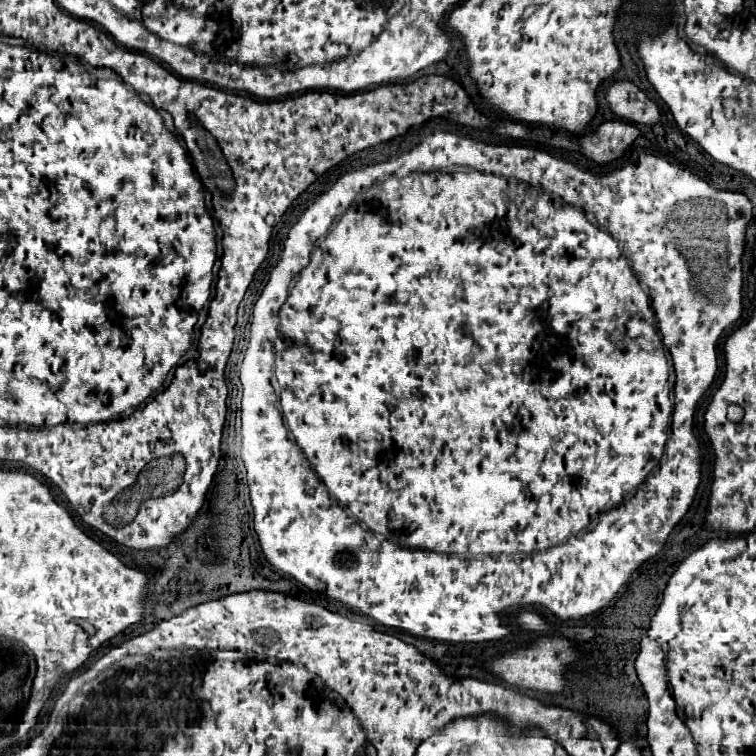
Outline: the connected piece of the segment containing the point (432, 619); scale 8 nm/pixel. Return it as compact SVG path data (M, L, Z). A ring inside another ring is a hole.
M438 117L438 118L436 118L436 119L432 119L432 120L430 120L430 121L428 121L428 122L427 122L427 123L429 123L429 124L424 124L424 125L427 125L427 126L424 126L424 125L421 125L421 126L416 126L416 127L413 127L413 128L411 128L411 129L409 129L409 130L408 130L408 132L407 132L407 133L406 133L406 134L405 134L405 135L402 135L402 136L400 136L400 137L396 137L396 138L394 138L394 139L392 139L392 140L390 140L390 141L388 141L388 142L386 142L386 143L381 143L381 144L379 144L379 145L377 145L377 146L374 146L374 147L371 147L371 148L368 148L368 149L365 149L365 150L364 150L364 151L360 151L360 152L358 152L358 153L355 153L355 154L354 154L354 155L352 155L352 156L350 156L350 157L348 157L348 158L347 158L347 159L345 159L345 160L344 160L344 161L342 161L342 162L341 162L341 163L339 163L339 164L338 164L338 165L336 165L336 166L334 166L334 167L332 167L332 169L331 169L331 168L330 168L330 169L329 169L329 170L328 170L328 171L327 171L327 172L326 172L326 173L324 173L324 174L323 174L323 175L322 175L322 176L320 176L320 177L319 177L319 178L318 178L318 179L317 179L317 180L316 180L316 181L315 181L315 182L314 182L314 183L313 183L313 184L312 184L312 185L311 185L311 186L310 186L310 187L309 187L309 188L308 188L308 189L307 189L307 190L306 190L306 191L305 191L305 192L304 192L304 193L303 193L303 194L302 194L302 197L301 197L301 194L300 194L300 195L299 195L299 196L298 196L298 197L297 197L297 198L296 198L296 200L295 200L295 201L294 201L294 203L293 203L293 205L294 205L294 204L295 204L295 203L297 203L297 202L305 202L305 201L306 201L306 202L307 202L307 201L308 201L308 200L307 200L307 199L309 199L309 202L310 202L310 199L315 199L315 198L316 198L316 197L317 197L317 195L320 195L320 194L322 194L322 192L323 192L323 190L324 190L324 189L325 189L325 188L326 188L326 187L330 187L330 186L331 186L331 185L333 185L333 186L332 186L332 189L330 189L330 191L328 191L328 193L324 193L324 195L320 195L320 197L318 197L318 201L316 201L316 203L314 203L314 205L310 205L310 207L308 207L308 209L306 209L306 213L304 213L304 215L302 215L302 217L300 217L300 219L298 219L298 223L296 223L296 225L294 225L294 227L292 227L292 229L290 229L290 233L288 233L288 239L286 239L286 243L284 243L284 253L282 253L282 259L280 259L280 263L278 263L278 265L276 265L276 267L274 267L274 269L272 269L272 273L270 273L270 281L268 281L268 285L266 285L266 286L265 286L265 287L264 287L264 289L262 289L262 290L263 290L263 291L262 291L262 295L259 295L259 296L260 296L260 299L258 299L258 300L257 300L257 301L256 301L256 305L254 305L254 309L252 309L252 324L251 324L251 333L250 333L250 340L249 340L249 345L248 345L248 349L246 349L246 355L244 355L244 361L242 361L242 369L240 369L240 381L242 381L242 387L244 387L244 397L242 397L242 461L244 461L244 463L246 463L246 465L244 465L244 466L245 466L245 469L246 469L246 471L247 471L247 472L246 472L246 479L247 479L247 485L248 485L248 488L249 488L249 492L250 492L250 499L252 499L252 507L254 507L254 529L256 529L256 533L258 533L258 541L260 541L260 547L262 547L262 551L264 551L264 555L266 555L266 559L268 559L268 561L270 561L270 563L272 563L272 565L274 565L274 567L276 567L276 569L280 569L280 571L284 571L284 573L288 573L288 575L292 575L292 577L296 577L296 579L298 579L298 581L300 581L300 583L304 583L304 585L306 585L306 587L308 587L308 589L312 589L312 591L320 591L320 593L326 593L326 595L328 595L328 597L332 597L332 599L336 599L336 601L342 601L342 603L346 603L346 605L350 605L350 607L354 607L354 609L358 609L358 611L362 611L362 613L364 613L364 615L368 615L368 617L372 617L372 619L376 619L376 621L378 621L378 623L382 623L382 625L388 625L388 627L396 627L396 629L404 629L404 631L408 631L408 633L410 633L410 635L418 635L418 637L426 637L426 639L432 639L432 640L437 640L437 641L452 641L452 643L480 643L480 641L496 641L496 639L502 639L502 637L506 637L506 635L508 635L508 629L506 629L506 627L504 627L504 625L502 625L502 623L500 623L500 621L498 621L498 613L500 613L500 611L502 611L502 609L508 609L508 607L518 607L518 605L542 605L542 607L546 607L546 609L550 609L550 611L552 611L552 613L554 613L554 615L558 615L558 617L560 617L560 619L578 619L578 617L582 617L582 615L588 615L588 613L594 613L594 611L598 611L598 609L602 609L602 607L606 607L606 605L608 605L608 603L610 603L610 601L612 601L612 599L614 599L614 595L616 595L616 593L618 593L618 591L620 591L620 587L622 587L622 585L624 585L624 583L626 583L626 581L628 581L628 577L630 577L630 575L632 575L632 571L634 571L634 569L636 569L636 567L638 567L638 565L640 565L640 563L642 563L642 561L644 561L644 559L650 559L650 557L652 557L652 555L656 555L656 553L658 553L658 551L660 551L660 549L662 549L662 547L664 547L664 543L666 543L666 539L668 539L668 535L670 535L670 531L672 531L672 529L674 529L674 525L676 525L676 523L678 523L678 521L680 521L680 519L682 519L682 517L684 517L684 515L686 515L686 511L688 511L688 507L690 507L690 505L692 505L692 499L694 499L694 495L696 495L696 487L698 487L698 483L700 483L700 449L698 449L698 441L696 441L696 437L694 437L694 433L692 433L692 417L694 417L694 409L696 409L696 403L698 403L698 399L700 399L700 397L702 397L702 395L704 395L704 391L706 391L706 389L708 389L708 387L710 387L710 383L712 383L712 381L714 381L714 375L716 375L716 369L718 369L718 361L716 361L716 341L718 341L718 337L720 337L720 333L722 333L722 331L724 331L724 329L726 329L726 327L728 327L728 325L732 325L732 323L734 323L734 321L738 321L738 319L740 319L740 313L742 313L742 265L740 265L740 255L742 255L742 249L744 249L744 229L746 229L746 223L748 223L748 221L750 221L750 217L752 217L752 201L750 201L750 199L748 199L748 197L746 197L746 195L744 195L744 193L732 193L732 191L718 191L718 189L712 189L712 187L708 187L708 185L706 185L706 183L704 183L704 181L702 181L702 179L700 179L700 177L696 177L696 175L692 175L692 173L690 173L690 171L684 171L684 169L680 169L680 167L676 167L676 165L670 165L670 163L668 163L668 161L666 161L666 159L664 159L664 157L662 157L662 155L659 155L659 156L658 156L658 154L657 154L657 153L656 153L656 154L655 154L655 153L652 153L652 152L651 152L651 153L647 153L647 151L646 151L646 150L645 150L645 149L636 149L636 148L635 148L635 149L634 149L634 150L633 150L633 163L628 163L628 165L624 165L624 167L622 167L622 169L618 169L618 171L614 171L614 172L612 172L612 173L611 173L611 172L610 172L610 171L608 171L608 172L606 172L606 173L603 173L603 166L599 166L599 165L597 165L597 166L596 166L596 167L597 167L597 169L596 169L596 170L595 170L595 167L594 167L594 168L593 168L593 164L592 164L592 168L591 168L591 169L590 169L590 170L588 170L588 169L587 169L587 167L586 167L586 168L581 168L581 167L579 167L579 166L578 166L578 165L577 165L577 164L575 164L575 163L573 163L573 162L572 162L572 152L576 152L576 151L569 151L569 150L568 150L568 151L567 151L567 152L568 152L568 153L571 153L571 155L570 155L570 157L571 157L571 159L570 159L570 160L566 160L566 159L564 159L564 158L560 158L560 157L557 157L557 156L556 156L556 155L555 155L555 150L553 150L553 151L552 151L552 154L550 154L550 153L549 153L549 152L548 152L548 151L547 151L547 147L548 147L548 146L549 146L549 147L552 147L552 148L555 148L555 147L553 147L553 146L550 146L550 145L547 145L547 144L541 144L541 143L539 143L539 148L538 148L538 147L536 147L536 146L534 146L534 148L533 148L533 147L530 147L530 146L528 146L528 145L522 145L522 144L519 144L519 145L518 145L518 144L515 144L515 145L502 145L502 144L500 144L500 145L495 145L495 144L492 144L492 143L486 143L486 142L483 142L483 141L474 141L474 139L472 139L472 138L468 138L468 137L466 137L466 136L463 136L463 135L461 135L461 134L458 134L458 133L455 133L455 132L448 132L448 131L447 131L447 132L446 132L446 131L444 131L444 125L443 125L443 126L442 126L442 125L440 125L440 124L435 124L435 123L442 123L442 122L443 122L443 123L444 123L444 120L446 120L446 119L444 119L444 118L442 118L442 117ZM582 211L584 211L584 213L592 213L592 215L594 215L594 221L596 221L596 225L598 225L598 227L596 227L596 225L592 225L592 223L590 223L590 221L588 221L588 219L586 219L586 217L584 217L584 213L582 213ZM322 235L326 235L326 239L324 239L324 241L322 241L322 243L320 243L320 247L318 247L318 249L316 249L316 251L314 251L314 255L312 255L312 259L310 259L310 253L312 253L312 247L314 247L314 243L316 243L316 241L318 241L318 239L320 239L320 237L322 237ZM634 272L635 272L635 274L636 274L636 275L637 275L637 277L640 277L640 280L641 280L641 282L642 282L642 284L643 284L643 285L647 285L647 289L648 289L648 295L650 295L650 297L648 297L648 295L646 295L646 293L644 293L644 291L642 291L642 287L640 287L640 283L638 283L638 279L636 279L636 275L634 275ZM298 273L300 273L300 281L298 281L298 283L296 283L296 287L294 287L294 289L292 289L292 291L290 291L290 297L288 297L288 289L290 289L290 285L292 285L292 279L294 279L294 277L296 277L296 275L298 275ZM278 311L280 311L280 327L278 327L278 333L280 333L280 337L278 337L278 341L276 341L276 320L278 320ZM274 343L276 343L276 367L272 367L272 359L274 359ZM662 343L663 343L663 344L664 344L664 346L665 346L665 347L666 347L666 348L667 348L667 350L668 350L668 353L670 353L670 357L672 357L672 363L674 363L674 373L675 373L675 384L674 384L674 388L673 388L673 394L674 394L674 405L675 405L675 406L674 406L674 413L673 413L673 415L672 415L672 403L670 403L670 397L668 397L668 393L670 393L670 387L668 387L668 363L666 363L666 355L664 355L664 347L662 347ZM288 429L290 429L290 431L292 431L292 435L294 435L294 439L296 439L296 443L298 443L298 447L296 447L296 443L292 443L292 441L290 441L290 439L288 439ZM328 491L330 491L330 493L332 493L332 497L334 497L334 499L336 499L336 501L338 501L338 503L340 503L340 505L342 505L342 507L344 507L344 509L346 509L346 513L348 513L348 515L352 515L352 517L356 517L356 519L358 519L358 521L360 521L360 523L364 523L364 525L366 525L366 527L368 527L368 529L370 529L370 531L368 531L368 529L364 529L364 527L362 527L362 525L360 525L360 523L356 523L356 521L354 521L354 519L350 519L350 517L348 517L348 515L344 515L344 511L340 511L340 507L336 507L336 503L334 503L334 501L332 501L332 499L330 499L330 493L328 493ZM602 511L606 511L606 513L603 513L603 514L602 514L602 520L601 520L601 521L600 521L600 522L599 522L599 523L598 523L598 524L597 524L597 526L596 526L596 527L595 527L595 528L594 528L594 529L592 529L592 530L591 530L591 531L584 531L584 532L583 532L583 533L580 533L580 531L582 531L582 529L586 529L586 527L588 527L588 525L590 525L590 519L592 519L592 517L594 517L594 515L596 515L596 513L602 513ZM498 553L532 553L532 555L498 555Z

